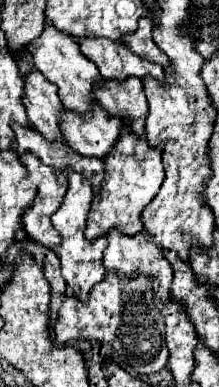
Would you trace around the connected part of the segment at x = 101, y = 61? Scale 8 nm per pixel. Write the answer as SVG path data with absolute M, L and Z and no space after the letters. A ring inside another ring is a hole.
M95 37L95 39L77 41L77 43L79 43L81 53L97 65L103 79L123 81L127 77L143 79L145 75L151 75L157 81L165 79L161 65L137 57L135 53L129 51L129 47L123 41L121 41L121 45L117 45L117 41L109 41L105 37Z

